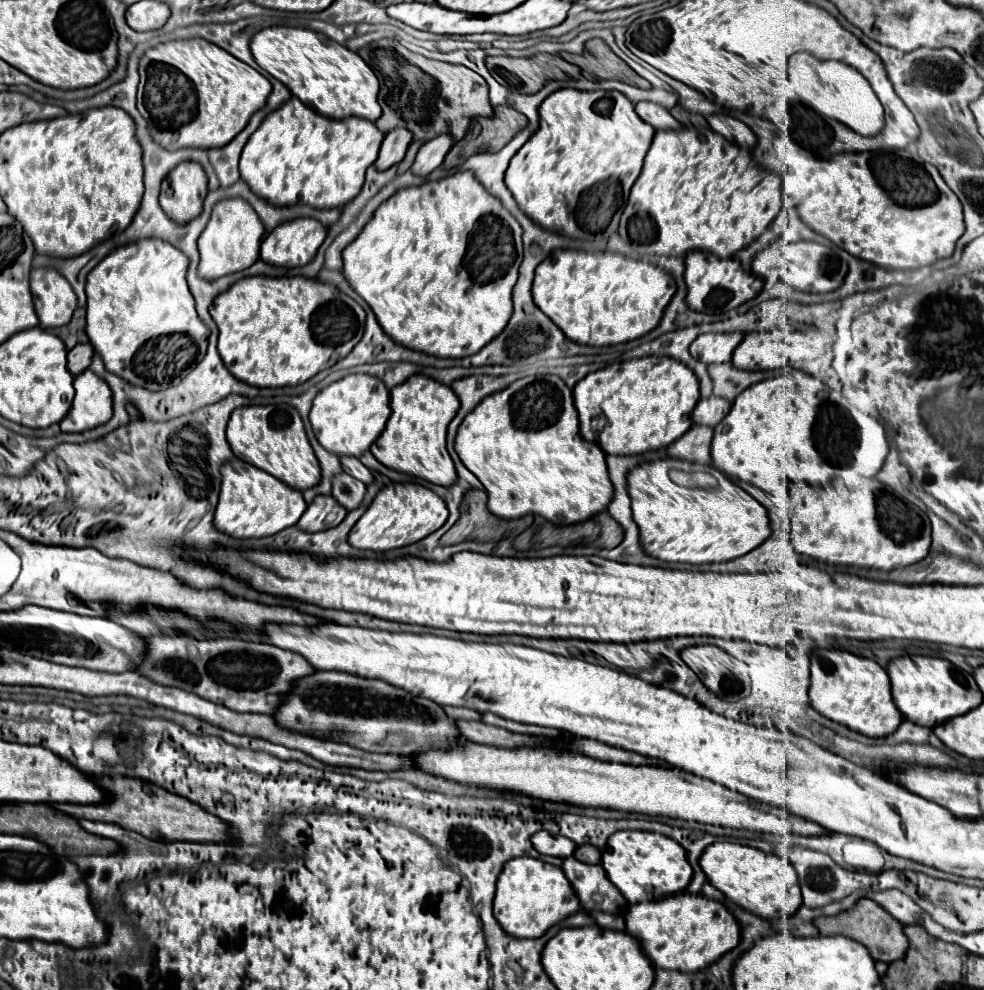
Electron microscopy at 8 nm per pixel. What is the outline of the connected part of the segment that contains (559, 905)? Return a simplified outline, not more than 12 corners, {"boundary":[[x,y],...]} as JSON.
{"boundary":[[504,863],[494,917],[536,939],[580,903],[560,867]]}

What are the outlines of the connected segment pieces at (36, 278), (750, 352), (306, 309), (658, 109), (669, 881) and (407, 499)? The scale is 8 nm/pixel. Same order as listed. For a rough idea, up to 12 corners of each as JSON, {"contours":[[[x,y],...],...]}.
{"contours":[[[52,267],[30,271],[42,329],[66,325],[76,293]],[[746,333],[734,367],[780,369],[794,363],[782,333]],[[246,277],[210,315],[228,371],[288,387],[344,359],[364,325],[312,321],[340,291]],[[640,101],[636,113],[654,129],[682,129],[658,103]],[[646,831],[614,833],[602,867],[628,903],[682,893],[686,851]],[[390,483],[356,521],[348,543],[388,551],[448,519],[418,483]]]}

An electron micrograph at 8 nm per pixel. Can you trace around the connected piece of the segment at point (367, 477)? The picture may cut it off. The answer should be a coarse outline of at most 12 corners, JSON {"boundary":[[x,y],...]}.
{"boundary":[[342,455],[342,469],[362,483],[372,483],[372,473],[358,457]]}

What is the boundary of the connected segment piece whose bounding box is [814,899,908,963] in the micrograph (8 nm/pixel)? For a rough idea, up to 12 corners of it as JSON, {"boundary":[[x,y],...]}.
{"boundary":[[870,899],[818,917],[820,935],[862,943],[874,961],[898,961],[902,925]]}

